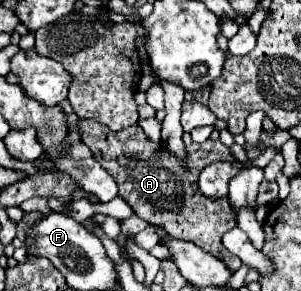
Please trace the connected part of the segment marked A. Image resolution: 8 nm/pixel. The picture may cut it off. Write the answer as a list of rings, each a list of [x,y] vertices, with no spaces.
[[[80,120],[76,124],[82,142],[92,150],[96,160],[104,164],[104,170],[116,180],[118,184],[118,196],[124,198],[132,212],[166,232],[178,232],[180,238],[194,242],[204,252],[216,256],[222,260],[230,272],[236,272],[240,268],[240,260],[232,256],[220,242],[222,234],[232,230],[236,226],[236,214],[230,206],[228,196],[222,196],[220,200],[210,200],[198,190],[198,174],[212,162],[230,162],[238,164],[236,156],[228,146],[222,142],[206,140],[204,144],[190,144],[186,146],[186,166],[184,162],[174,156],[164,142],[152,142],[144,130],[134,124],[132,128],[126,128],[122,132],[112,132],[106,126],[98,124],[96,120]]]

